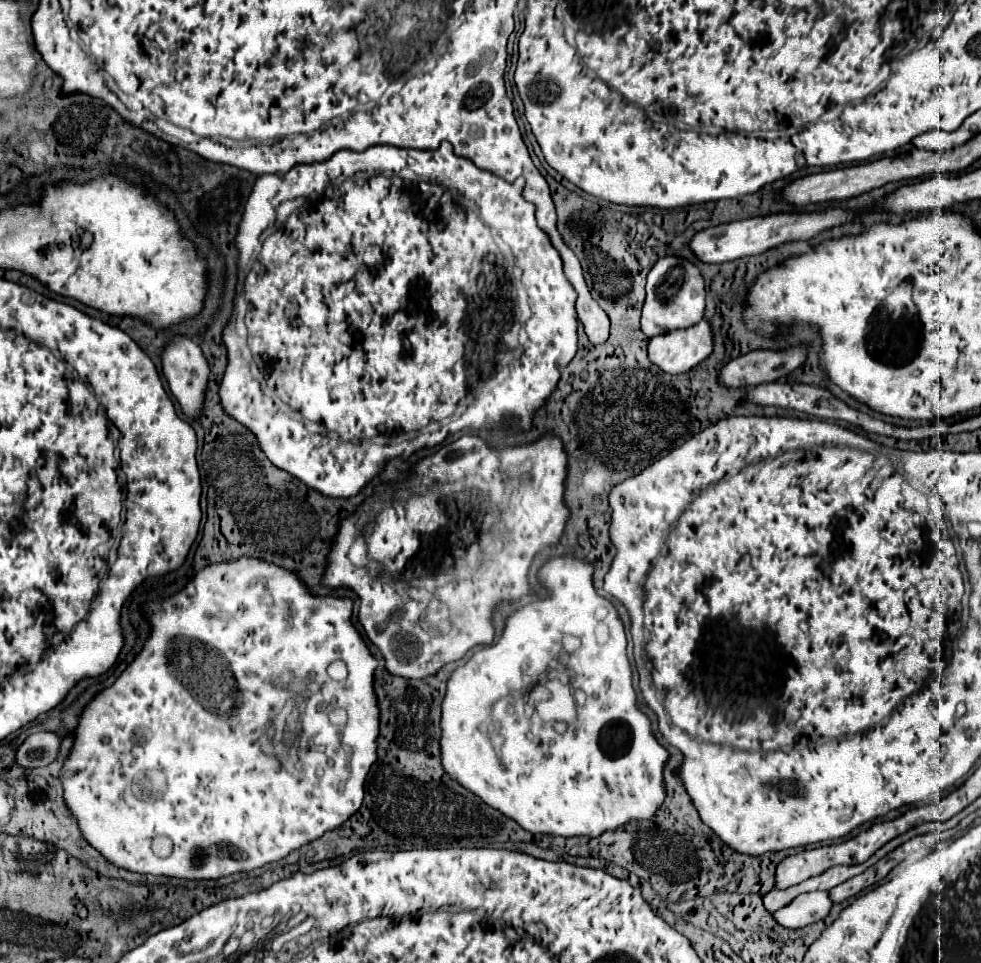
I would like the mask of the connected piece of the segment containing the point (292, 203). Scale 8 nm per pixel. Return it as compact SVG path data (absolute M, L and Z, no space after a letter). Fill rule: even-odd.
M443 142L437 150L397 150L395 146L375 146L375 148L367 148L365 152L353 152L353 150L339 150L339 152L335 152L327 162L315 162L315 164L299 164L299 166L293 166L287 174L283 174L283 176L279 176L279 174L271 174L271 176L261 176L257 182L255 182L255 188L253 188L253 192L251 192L251 198L247 200L247 204L245 204L245 212L243 212L243 220L241 220L241 224L239 224L239 232L237 232L237 238L235 238L235 242L237 242L237 248L239 248L239 268L241 268L241 272L239 272L239 280L243 280L245 278L245 298L241 295L241 292L237 294L237 300L234 303L233 316L227 324L227 328L225 328L225 334L223 334L223 342L225 342L225 346L227 346L227 350L229 350L229 364L227 364L227 370L225 370L225 376L223 378L227 378L227 390L235 390L235 392L223 392L223 382L221 382L221 388L219 388L219 396L221 396L221 402L223 402L223 408L225 408L225 412L227 414L231 414L237 422L241 422L241 424L245 424L255 436L257 436L257 440L259 440L259 446L261 446L261 450L265 452L265 456L277 466L277 468L281 468L281 470L287 470L289 474L293 474L295 478L299 478L303 484L307 484L309 488L313 488L313 490L317 490L317 492L321 492L321 494L325 494L325 496L333 496L333 498L349 498L349 496L355 496L371 478L375 478L379 472L381 472L381 468L383 468L383 464L389 460L389 458L393 458L393 456L401 456L401 458L407 458L407 456L411 456L415 450L419 450L419 448L423 448L423 446L435 446L435 444L439 444L439 442L443 442L445 438L447 438L447 434L451 434L451 432L457 432L457 430L461 430L461 428L467 428L467 426L473 426L473 428L493 428L493 426L497 426L501 420L503 420L503 416L519 416L519 426L521 428L525 428L525 430L529 430L529 426L531 426L531 416L533 416L533 412L539 408L539 406L543 406L545 404L545 400L551 396L551 392L555 390L555 386L557 386L557 382L559 382L559 378L561 378L561 368L565 368L571 360L573 360L573 356L575 356L575 352L577 352L577 312L575 312L575 298L577 298L577 294L575 294L575 290L573 290L573 286L569 284L569 280L565 278L565 274L563 274L563 262L561 262L561 258L559 258L559 252L551 246L551 240L549 240L549 236L537 226L537 220L535 220L535 206L533 204L529 204L527 200L523 200L523 196L521 196L521 190L523 190L523 180L519 178L515 184L509 184L509 182L505 182L503 178L499 178L499 176L495 176L495 174L489 174L487 170L479 170L479 168L475 168L475 164L473 162L467 162L467 158L461 158L461 156L455 156L453 154L453 150L451 150L451 144L449 142ZM403 168L411 168L415 174L419 174L419 176L423 176L423 178L419 178L419 176L409 176L409 178L405 178L405 176L399 176L397 172L401 172ZM425 176L435 176L435 180L433 182L427 182L425 180ZM327 188L327 196L325 198L311 198L311 200L305 200L307 196L321 196L323 194L323 190ZM301 210L301 222L303 222L303 226L297 226L297 228L283 228L288 216L294 212ZM519 299L522 303L528 302L529 306L531 306L531 318L523 318L521 316L521 312L519 312L519 304L517 301ZM479 300L481 300L481 314L475 314L475 306L479 306ZM251 348L251 352L253 352L253 356L259 356L261 360L265 360L265 366L269 368L269 382L275 382L275 394L277 394L277 398L281 400L279 404L275 402L275 400L271 400L271 398L267 398L265 396L265 392L261 390L261 386L259 386L259 382L257 382L257 378L253 376L253 367L256 366L254 359L250 358L251 352L249 350ZM455 408L457 408L456 416L460 413L461 416L457 416L457 418L453 418L453 420L449 420L445 426L441 426L437 432L429 432L429 434L419 434L419 438L409 438L409 440L405 440L405 442L401 442L401 444L395 444L395 446L389 446L389 444L385 444L391 452L383 452L383 446L379 446L379 444L371 444L371 442L363 442L363 440L369 440L369 438L373 438L373 436L377 436L377 434L395 434L395 432L417 432L417 430L421 430L423 426L427 426L431 420L445 420L445 418L451 418L451 414L455 412ZM305 420L313 420L313 422L321 422L323 426L325 426L325 434L319 434L319 432L309 432L307 428L305 428Z

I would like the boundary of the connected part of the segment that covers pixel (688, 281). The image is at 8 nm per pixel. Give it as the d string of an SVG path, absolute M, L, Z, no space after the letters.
M665 256L659 258L659 262L651 268L647 276L647 298L643 306L643 316L641 316L641 326L643 332L653 338L657 334L669 332L669 330L679 330L679 328L689 328L697 324L703 318L705 310L705 280L701 270L679 256Z

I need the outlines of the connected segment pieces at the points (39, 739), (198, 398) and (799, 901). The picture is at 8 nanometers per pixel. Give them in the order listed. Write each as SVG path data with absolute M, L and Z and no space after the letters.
M55 732L31 734L17 750L17 764L23 768L41 768L59 756L61 738Z
M177 336L175 342L167 344L167 348L163 352L163 374L169 382L169 388L171 388L173 396L181 404L183 414L197 420L203 414L205 390L207 390L207 382L209 382L209 362L203 356L201 348L195 342L191 342L189 338Z
M807 892L797 896L791 904L777 910L773 916L785 928L803 928L823 920L831 910L829 892Z

